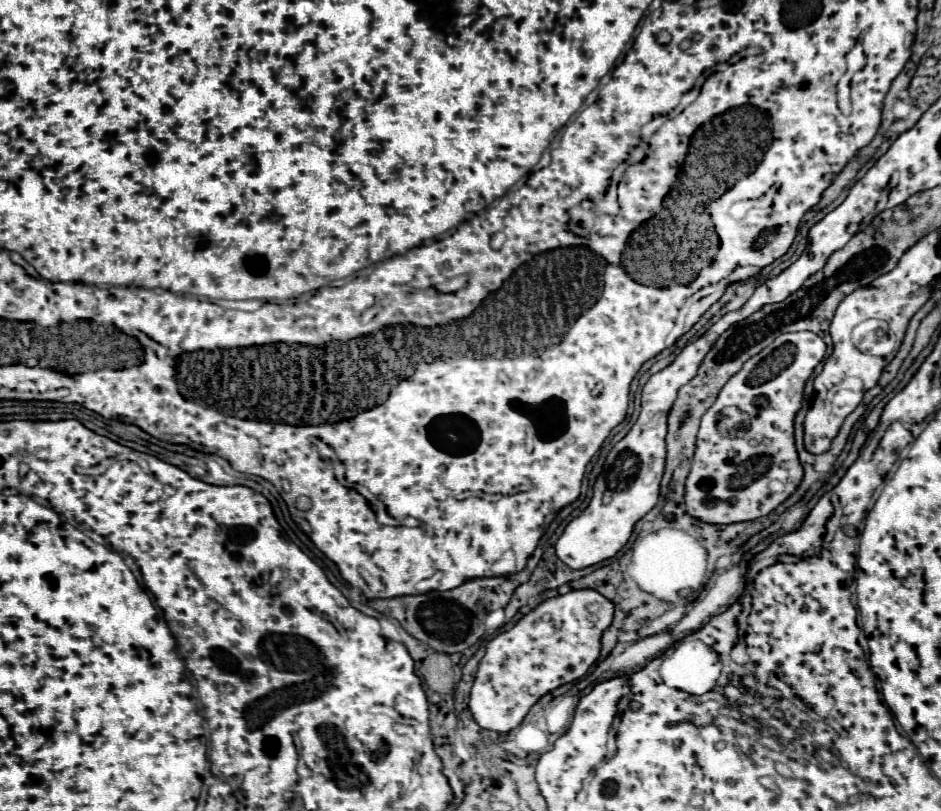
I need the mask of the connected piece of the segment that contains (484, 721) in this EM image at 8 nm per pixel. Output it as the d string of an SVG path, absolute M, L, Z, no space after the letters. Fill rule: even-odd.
M580 589L580 591L570 591L570 593L556 595L542 601L536 609L524 615L510 631L496 635L486 645L486 655L478 665L478 673L472 685L468 707L474 715L474 721L482 729L508 735L514 727L522 723L528 709L542 695L546 695L548 691L564 683L580 679L600 655L600 637L602 637L602 631L612 623L612 613L614 613L612 603L608 603L608 599L604 599L598 591Z

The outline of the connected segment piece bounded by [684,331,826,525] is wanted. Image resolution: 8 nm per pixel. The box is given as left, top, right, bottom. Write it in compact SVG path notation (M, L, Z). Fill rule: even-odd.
M812 331L784 333L778 335L774 343L770 343L758 355L750 357L744 363L744 367L728 379L728 383L718 393L716 403L704 413L700 423L696 453L692 459L692 469L686 477L686 493L684 493L686 509L692 517L706 523L724 523L724 525L738 521L754 521L774 511L798 487L798 483L802 481L802 467L794 447L794 415L800 409L804 383L812 375L814 367L824 359L824 353L826 345L816 333ZM728 405L738 407L742 413L750 417L750 427L742 439L724 437L716 427L716 415Z

